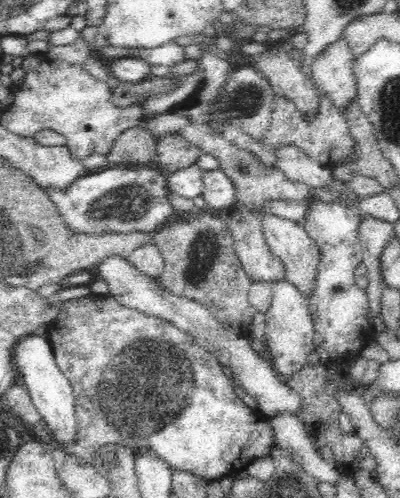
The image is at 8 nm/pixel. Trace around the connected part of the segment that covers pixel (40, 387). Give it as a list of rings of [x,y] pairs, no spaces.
[[[26,334],[18,340],[14,346],[14,368],[18,374],[22,374],[24,386],[30,390],[32,404],[36,404],[42,420],[46,426],[56,434],[56,440],[60,446],[66,446],[74,440],[74,392],[66,376],[60,372],[60,366],[56,364],[56,352],[50,346],[48,336],[38,334]]]

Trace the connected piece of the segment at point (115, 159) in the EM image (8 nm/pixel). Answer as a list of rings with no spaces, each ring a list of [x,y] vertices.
[[[136,126],[116,140],[110,154],[106,154],[106,160],[110,162],[110,166],[148,166],[152,160],[156,160],[156,154],[158,144],[146,130],[140,130]]]

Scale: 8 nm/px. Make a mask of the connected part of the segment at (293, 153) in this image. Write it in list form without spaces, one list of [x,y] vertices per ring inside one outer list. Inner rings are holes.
[[[292,146],[280,148],[278,162],[274,166],[282,170],[290,180],[302,182],[308,188],[330,188],[334,180],[332,166],[320,164]]]

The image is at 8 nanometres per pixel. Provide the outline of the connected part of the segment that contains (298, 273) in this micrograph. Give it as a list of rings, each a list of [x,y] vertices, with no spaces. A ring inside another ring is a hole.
[[[262,212],[260,216],[260,222],[262,222],[262,236],[264,236],[264,242],[268,244],[268,248],[272,250],[274,256],[278,256],[284,264],[286,264],[286,280],[294,286],[298,286],[298,290],[302,292],[308,292],[314,284],[314,276],[316,276],[316,264],[320,260],[320,250],[318,250],[318,242],[312,240],[306,232],[306,228],[302,224],[296,224],[292,220],[284,220],[276,214],[268,214],[268,212]]]

